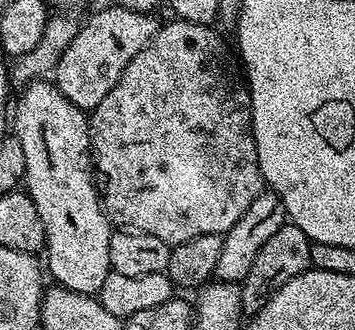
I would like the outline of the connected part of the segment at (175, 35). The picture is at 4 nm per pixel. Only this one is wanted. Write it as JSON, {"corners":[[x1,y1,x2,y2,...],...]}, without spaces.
{"corners":[[171,19,168,25,167,22,160,24,145,48,137,51,137,55,127,64,121,79,117,79,109,95,105,95,105,99,101,99,101,103,90,110,91,151,94,168,101,178,103,212,107,214,107,220,112,226,120,230,157,235,157,239,170,246,197,239,197,235,222,235,231,230,233,223,237,223,237,219,241,219,241,215,245,215,253,201,264,192,265,182,257,163,257,147,251,130,251,92,247,90,245,74,232,46,230,49,213,30,211,25,198,25,178,19]]}

